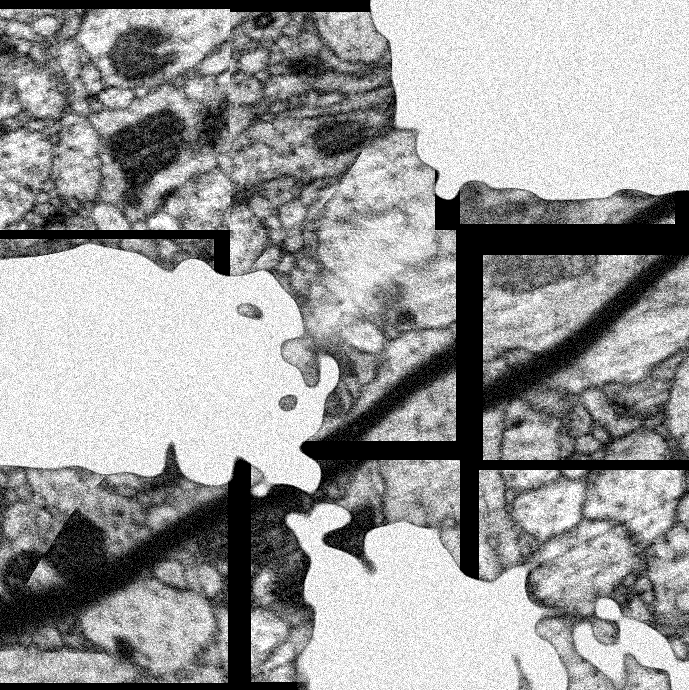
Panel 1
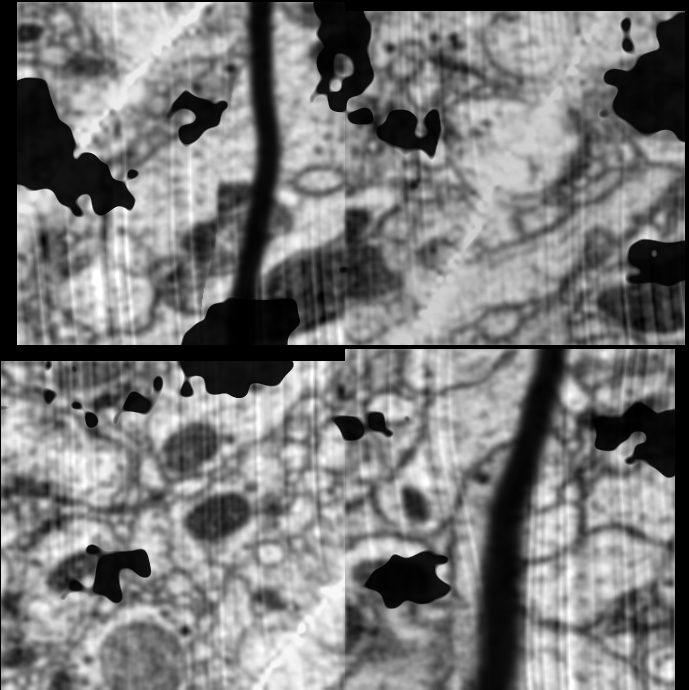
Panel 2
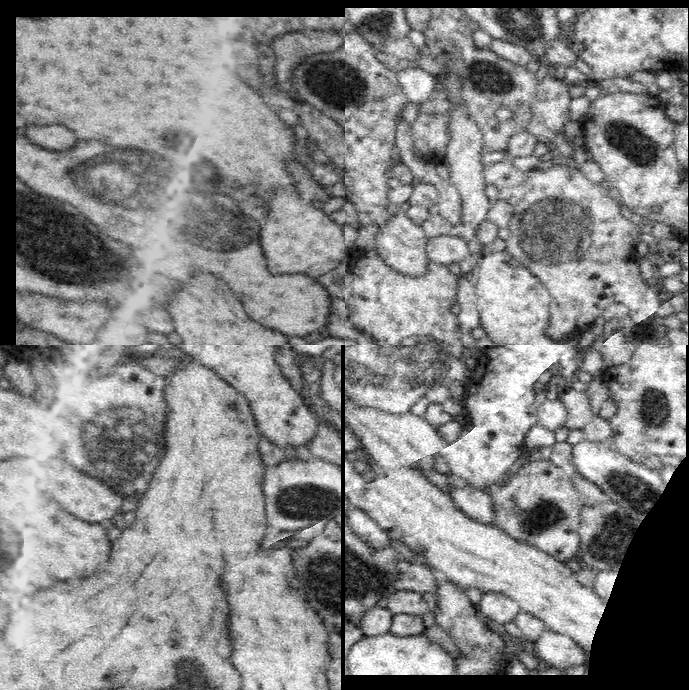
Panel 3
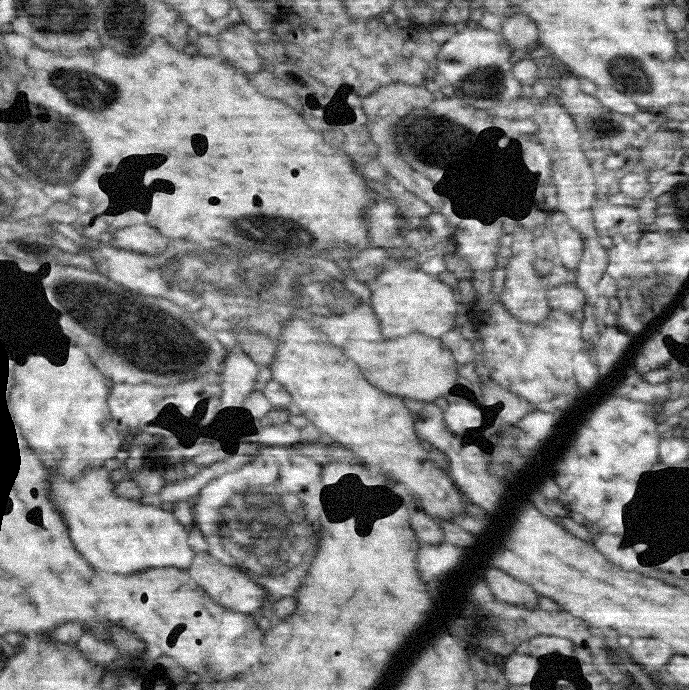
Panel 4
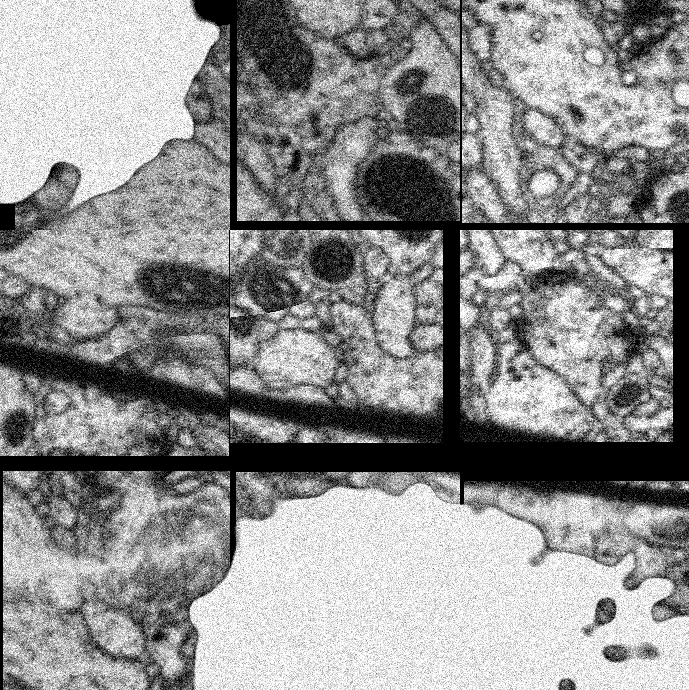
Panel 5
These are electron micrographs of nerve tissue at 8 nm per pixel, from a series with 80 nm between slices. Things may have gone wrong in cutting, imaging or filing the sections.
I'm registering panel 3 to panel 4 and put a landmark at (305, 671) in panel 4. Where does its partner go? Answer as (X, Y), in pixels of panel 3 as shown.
(140, 582)

